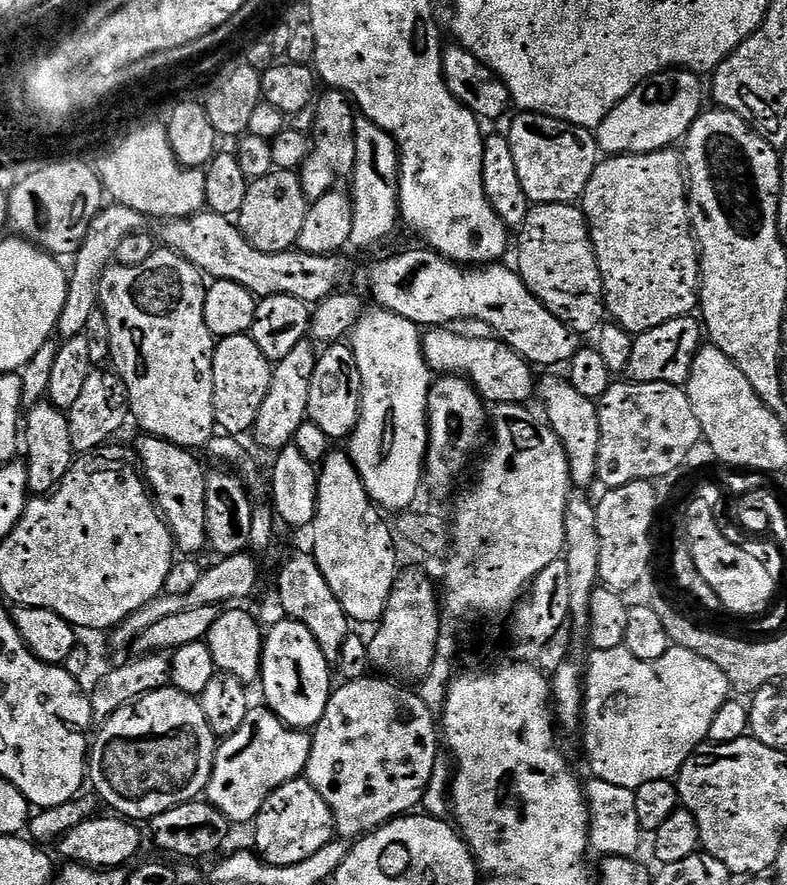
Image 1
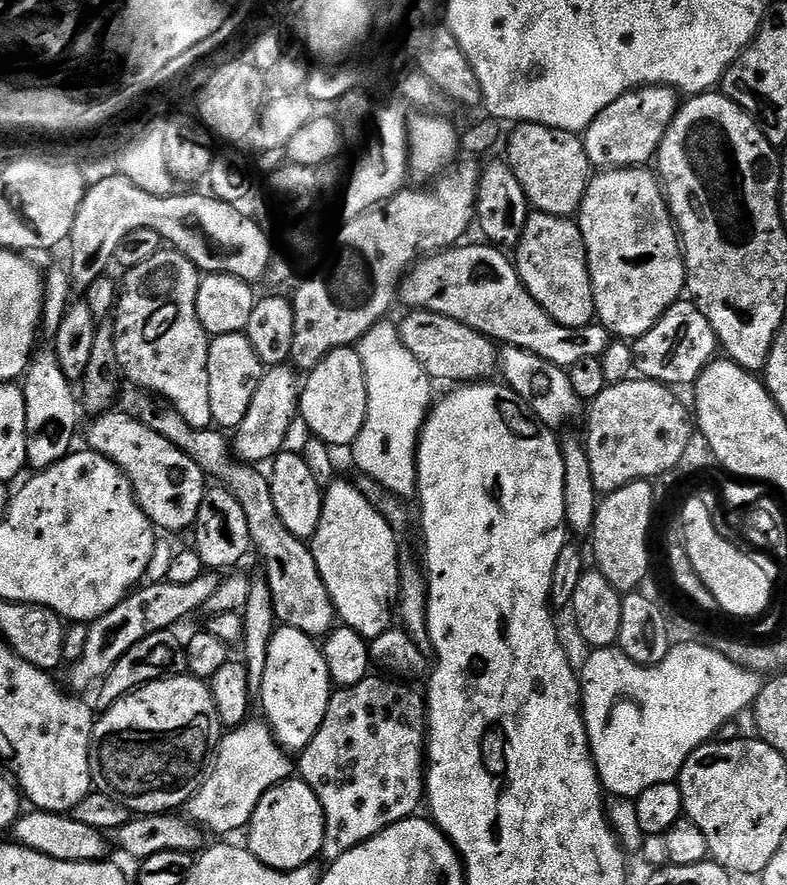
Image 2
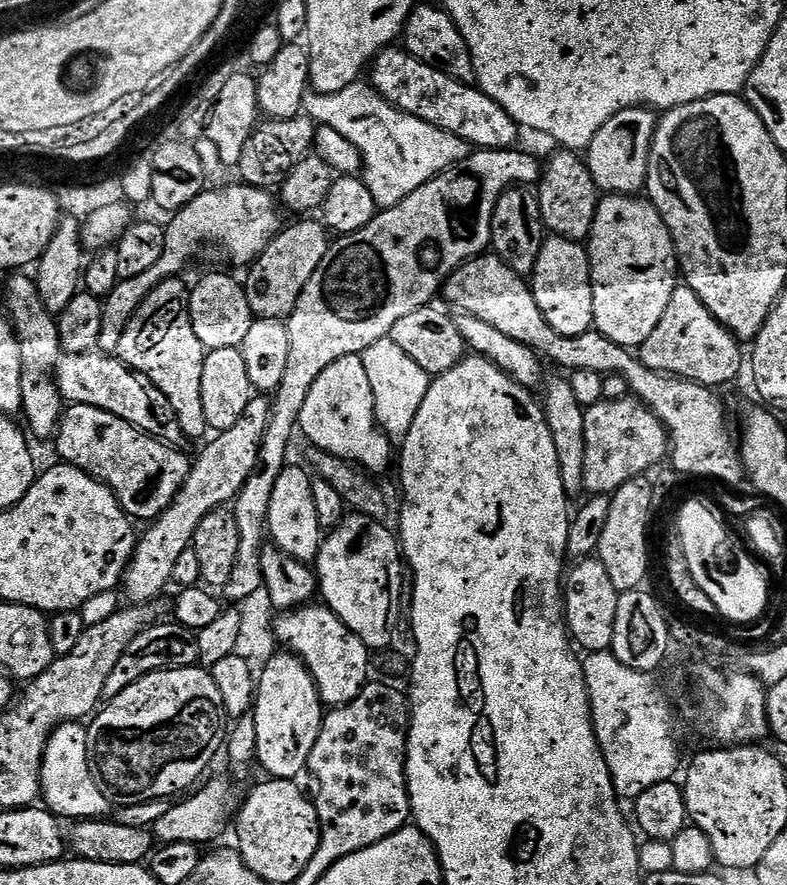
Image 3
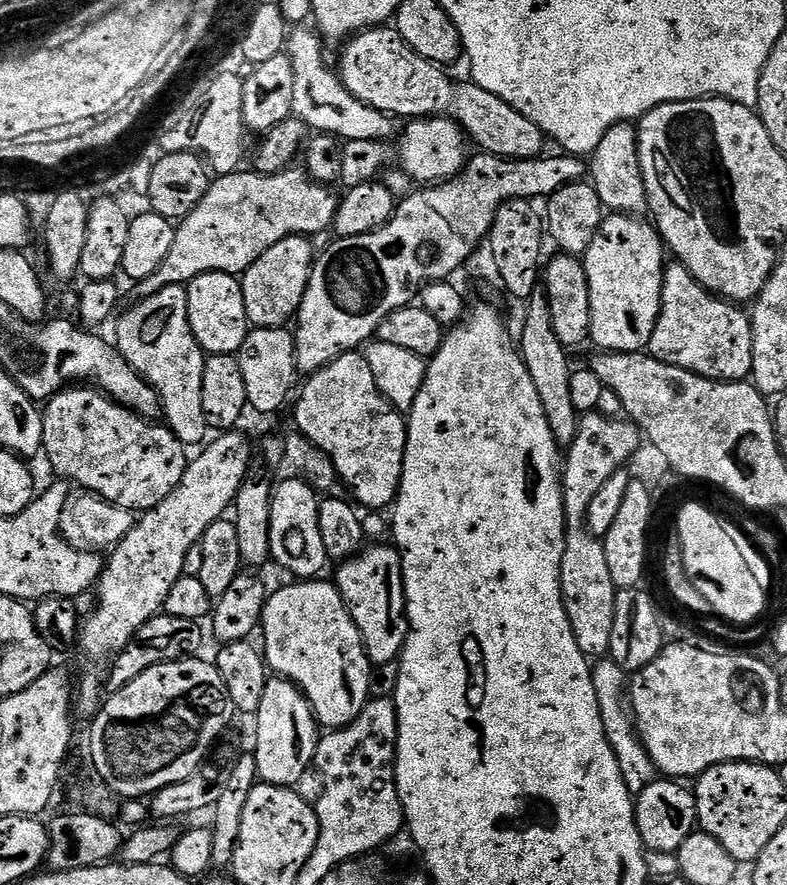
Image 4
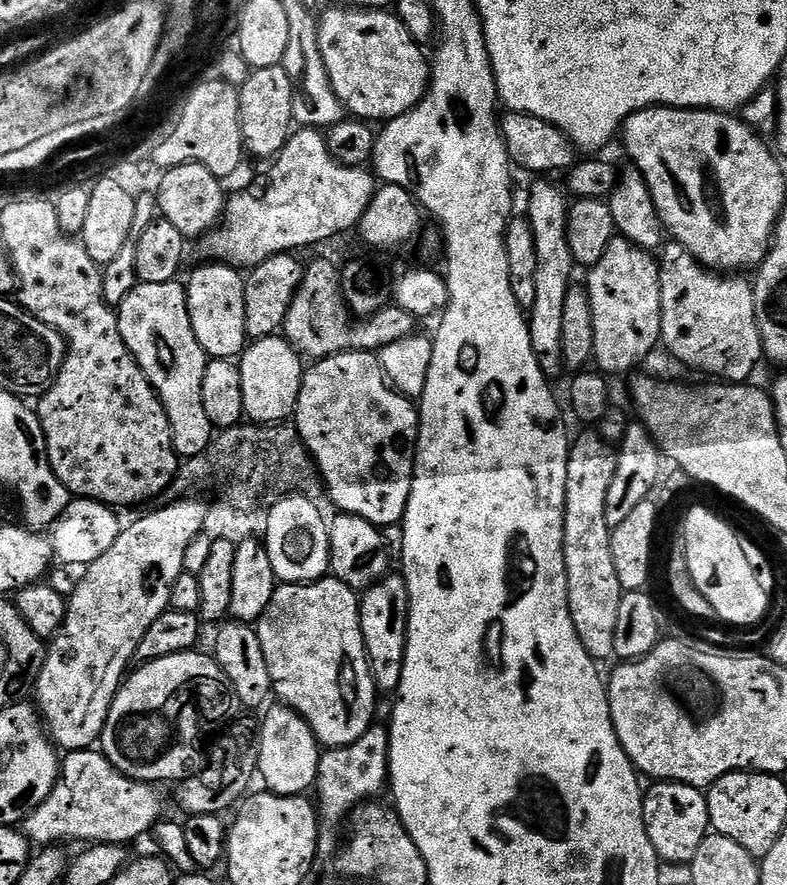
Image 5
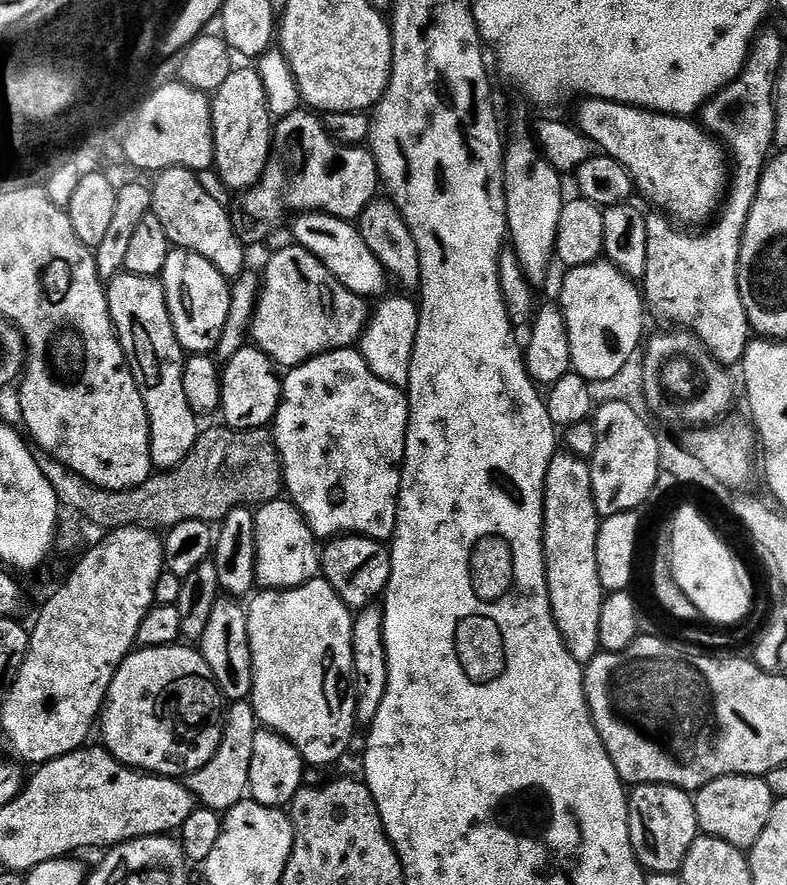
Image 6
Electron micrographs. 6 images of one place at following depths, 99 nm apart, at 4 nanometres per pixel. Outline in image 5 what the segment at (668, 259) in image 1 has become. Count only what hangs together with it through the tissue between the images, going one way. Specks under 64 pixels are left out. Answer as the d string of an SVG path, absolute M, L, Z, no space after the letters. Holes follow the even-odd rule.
M613 238L609 241L604 252L600 256L600 260L596 264L591 265L587 269L588 272L588 298L586 297L586 308L590 313L590 321L592 328L592 356L594 357L594 364L596 360L595 367L599 369L601 373L609 374L608 372L624 372L627 368L632 368L636 364L636 359L639 356L644 356L652 348L652 343L657 343L658 337L660 335L660 278L658 275L658 264L655 259L652 260L647 251L637 247L636 244L632 244L623 238Z

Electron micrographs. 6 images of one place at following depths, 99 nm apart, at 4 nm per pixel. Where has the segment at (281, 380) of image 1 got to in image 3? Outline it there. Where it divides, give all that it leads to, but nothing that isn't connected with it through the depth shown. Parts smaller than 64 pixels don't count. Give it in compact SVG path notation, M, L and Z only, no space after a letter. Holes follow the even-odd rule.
M257 395L250 402L250 406L246 406L246 414L242 414L242 418L238 418L238 422L230 426L230 430L219 433L213 444L203 445L204 453L191 465L184 488L176 495L176 501L162 515L151 521L149 528L152 529L145 536L143 533L142 539L136 545L136 553L132 556L132 563L122 581L123 591L128 591L128 596L132 599L129 601L133 605L155 601L155 596L164 587L172 584L174 562L178 562L182 550L192 547L192 539L202 518L235 501L244 483L256 471L269 415L269 397Z

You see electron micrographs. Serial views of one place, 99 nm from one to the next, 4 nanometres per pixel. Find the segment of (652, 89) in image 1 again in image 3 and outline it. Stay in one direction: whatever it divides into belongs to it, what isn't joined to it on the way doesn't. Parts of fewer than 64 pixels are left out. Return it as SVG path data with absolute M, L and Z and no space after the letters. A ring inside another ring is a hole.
M627 108L614 114L614 118L610 118L610 122L606 122L598 134L594 134L586 150L586 163L601 193L630 196L645 191L652 141L656 139L657 131L658 116L653 109Z

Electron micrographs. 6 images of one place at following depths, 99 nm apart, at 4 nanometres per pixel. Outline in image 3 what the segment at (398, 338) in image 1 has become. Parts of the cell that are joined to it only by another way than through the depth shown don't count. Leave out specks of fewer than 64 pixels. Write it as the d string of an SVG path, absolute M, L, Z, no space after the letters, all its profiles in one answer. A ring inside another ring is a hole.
M391 338L374 342L362 354L366 374L370 377L370 390L374 390L376 403L376 422L389 437L403 438L414 426L414 418L418 414L418 406L422 406L422 398L426 398L430 377L410 354L406 354Z

